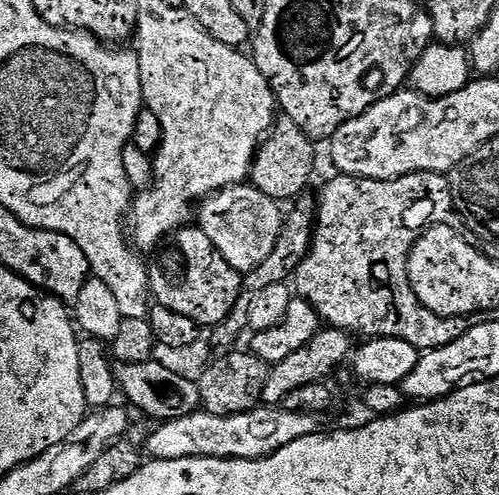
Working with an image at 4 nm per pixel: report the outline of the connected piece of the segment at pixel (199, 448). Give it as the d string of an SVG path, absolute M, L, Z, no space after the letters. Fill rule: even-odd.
M257 407L242 415L219 417L203 411L182 419L157 424L148 437L147 456L153 461L173 461L191 457L228 457L232 461L256 461L268 457L298 439L321 428L321 418L314 413L294 413L282 407Z

